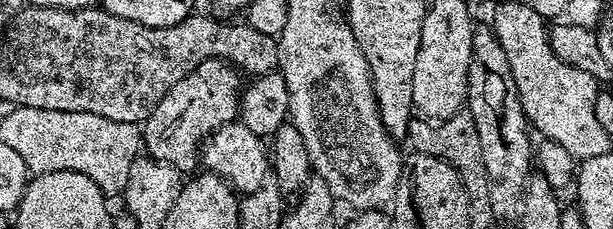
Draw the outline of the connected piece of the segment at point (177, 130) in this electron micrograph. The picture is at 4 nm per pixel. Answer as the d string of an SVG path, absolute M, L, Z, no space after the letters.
M209 58L202 61L193 70L186 73L185 77L166 91L158 103L150 111L143 122L143 149L155 161L162 161L173 166L178 171L189 169L199 161L199 146L204 138L218 129L220 125L228 125L238 114L239 85L237 89L238 74L231 65L224 61Z

